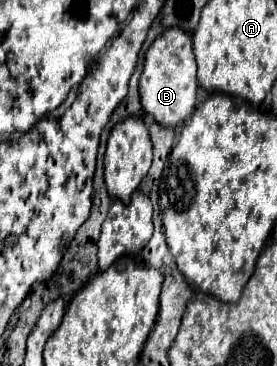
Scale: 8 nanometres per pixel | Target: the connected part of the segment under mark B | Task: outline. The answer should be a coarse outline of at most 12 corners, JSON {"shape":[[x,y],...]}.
{"shape":[[168,28],[146,52],[142,108],[178,126],[196,108],[192,34]]}

